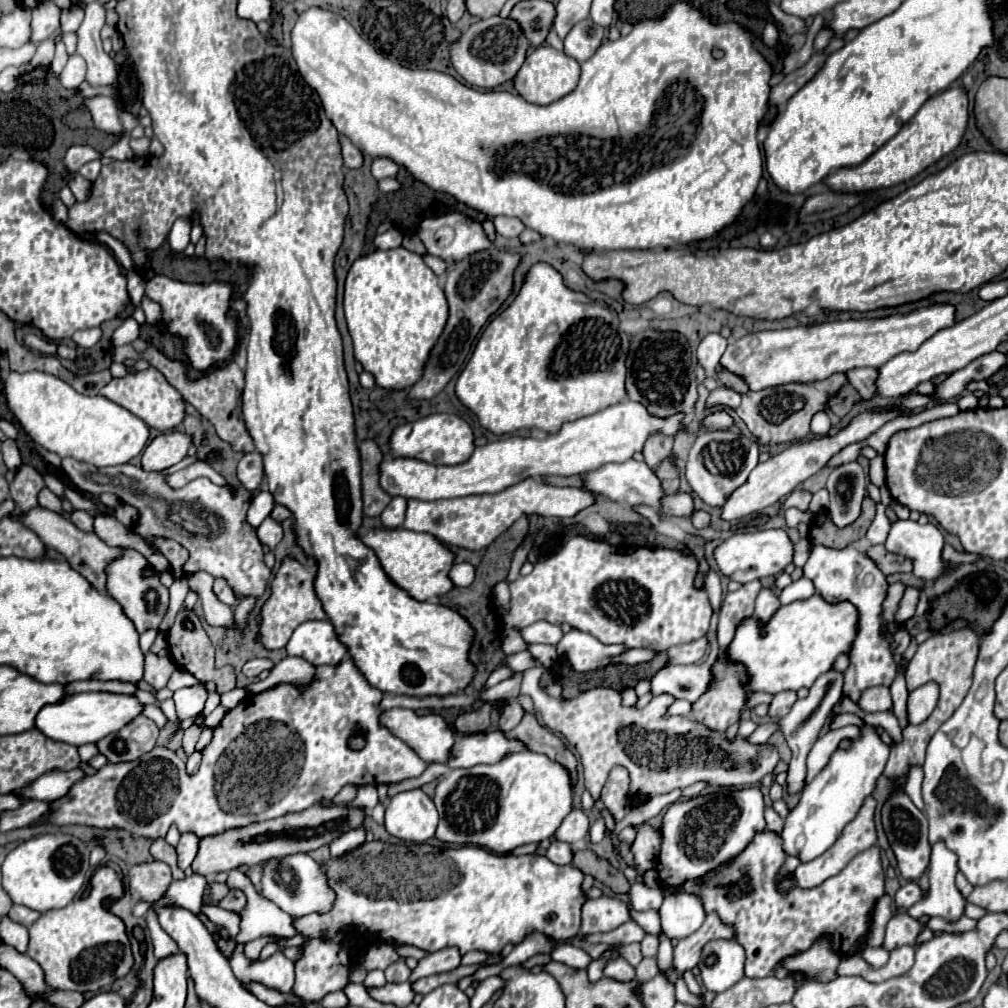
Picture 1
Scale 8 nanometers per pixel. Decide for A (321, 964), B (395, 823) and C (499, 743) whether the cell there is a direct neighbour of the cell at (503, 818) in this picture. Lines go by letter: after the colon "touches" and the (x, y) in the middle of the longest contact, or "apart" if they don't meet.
A: touches (487, 849)
B: touches (436, 811)
C: touches (489, 763)

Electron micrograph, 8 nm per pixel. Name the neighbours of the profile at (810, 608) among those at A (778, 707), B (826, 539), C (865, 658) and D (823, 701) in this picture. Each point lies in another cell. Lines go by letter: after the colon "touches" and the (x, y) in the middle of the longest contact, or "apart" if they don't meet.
A: touches (785, 690)
B: apart
C: touches (856, 609)
D: touches (818, 676)

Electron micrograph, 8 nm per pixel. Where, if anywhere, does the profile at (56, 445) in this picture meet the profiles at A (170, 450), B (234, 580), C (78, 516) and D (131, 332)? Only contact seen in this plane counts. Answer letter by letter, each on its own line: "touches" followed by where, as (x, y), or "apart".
A: touches (145, 447)
B: touches (96, 465)
C: apart
D: apart

